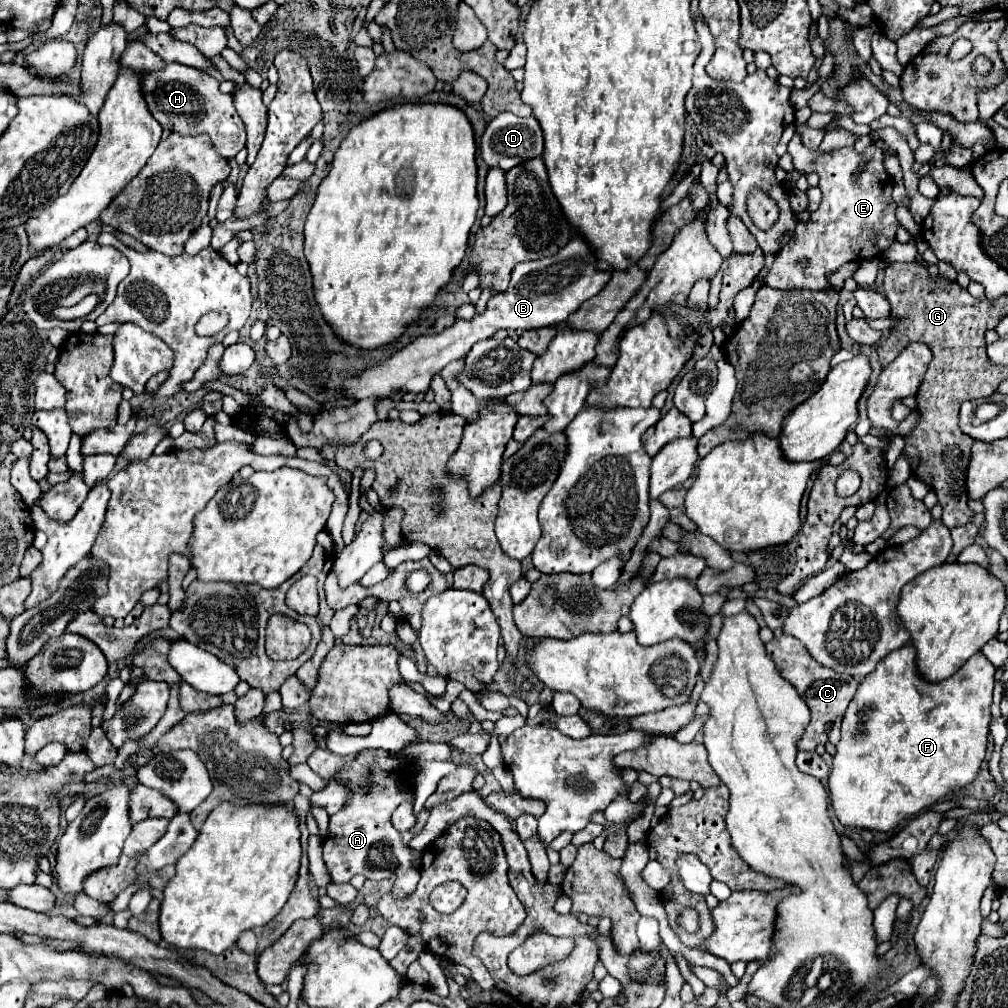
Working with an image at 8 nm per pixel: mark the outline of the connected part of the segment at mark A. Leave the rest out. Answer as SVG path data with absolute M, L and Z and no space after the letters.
M361 752L355 762L343 766L337 776L355 790L355 796L343 810L339 810L339 814L331 816L329 836L323 840L323 860L331 882L345 884L355 875L365 876L369 880L385 880L397 876L397 854L405 848L405 844L403 836L391 828L391 814L401 802L411 798L411 790L401 792L389 772L381 770L369 752Z

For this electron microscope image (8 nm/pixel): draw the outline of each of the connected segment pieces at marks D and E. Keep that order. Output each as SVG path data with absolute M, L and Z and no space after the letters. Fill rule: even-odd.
M503 112L487 124L487 130L481 138L481 156L487 162L487 166L493 168L497 166L505 172L531 158L539 158L541 154L543 154L543 130L533 116L519 118L511 112Z
M796 133L788 144L787 153L793 158L795 170L819 174L823 200L821 206L811 214L811 222L799 224L795 228L795 238L791 238L787 248L775 256L775 262L769 268L763 284L791 290L829 290L829 274L837 272L851 260L881 256L895 242L899 222L895 218L897 204L891 198L893 182L885 172L883 151L875 145L869 146L863 154L857 154L853 148L821 152L805 147ZM861 166L863 172L857 174ZM853 184L857 184L857 188ZM805 256L811 260L811 264L803 268L795 266L795 262Z

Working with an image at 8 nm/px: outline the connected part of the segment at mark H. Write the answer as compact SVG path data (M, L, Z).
M175 62L165 64L161 70L145 70L141 76L141 90L149 112L165 130L179 134L207 134L219 156L227 160L235 158L235 154L245 148L245 126L235 110L233 92L223 94L219 90L219 80L205 70Z

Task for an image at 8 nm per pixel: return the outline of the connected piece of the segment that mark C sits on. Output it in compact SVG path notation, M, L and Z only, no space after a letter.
M789 634L775 636L771 642L765 644L765 648L773 656L773 660L775 660L777 668L781 670L781 674L797 688L799 696L811 708L811 724L807 726L807 732L801 738L797 748L805 750L805 752L815 752L815 748L819 744L823 744L823 746L827 744L829 726L835 724L835 720L845 714L847 704L855 696L855 690L857 690L859 682L855 678L851 678L849 674L839 674L835 670L827 670L825 666L819 666L819 662L815 662L811 658L811 654L807 654L807 648L797 638L789 638Z

